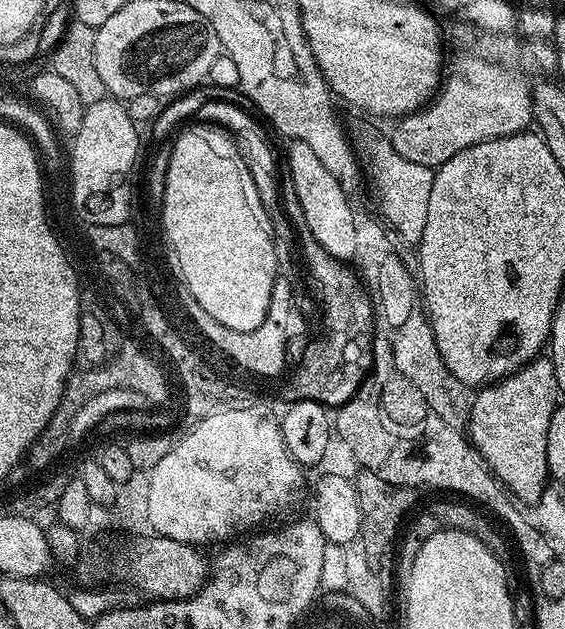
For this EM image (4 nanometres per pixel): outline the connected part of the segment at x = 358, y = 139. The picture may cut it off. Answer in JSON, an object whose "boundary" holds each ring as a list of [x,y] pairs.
{"boundary":[[[363,120],[350,128],[350,140],[355,152],[362,154],[364,159],[367,156],[368,177],[381,213],[379,216],[410,247],[417,246],[423,237],[424,224],[427,221],[429,194],[432,193],[435,170],[400,157],[391,147],[392,138],[387,130],[378,127],[373,120]]]}

